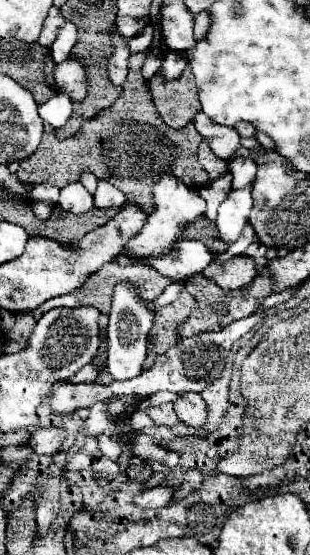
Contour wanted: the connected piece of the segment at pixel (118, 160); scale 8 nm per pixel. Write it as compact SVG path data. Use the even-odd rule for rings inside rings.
M130 60L128 80L122 86L118 104L90 118L80 132L68 140L58 140L54 128L44 124L44 136L38 150L20 162L16 176L24 182L50 182L62 188L68 182L78 180L78 172L82 166L86 166L96 174L96 178L112 180L112 184L120 188L128 200L134 200L144 208L146 214L150 214L152 186L162 176L176 176L190 188L202 188L208 182L208 172L196 160L196 148L200 140L202 138L192 122L180 130L164 124L154 108L148 82L142 78L140 70L132 70Z

